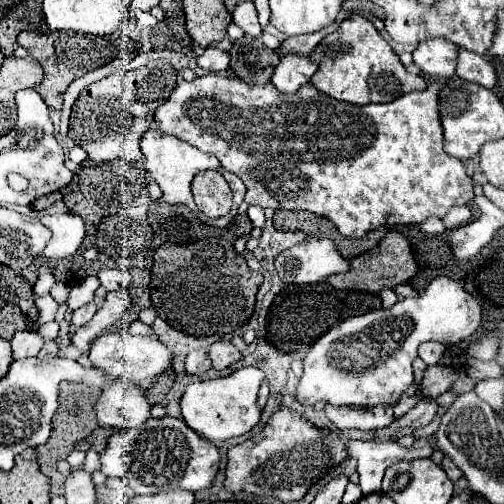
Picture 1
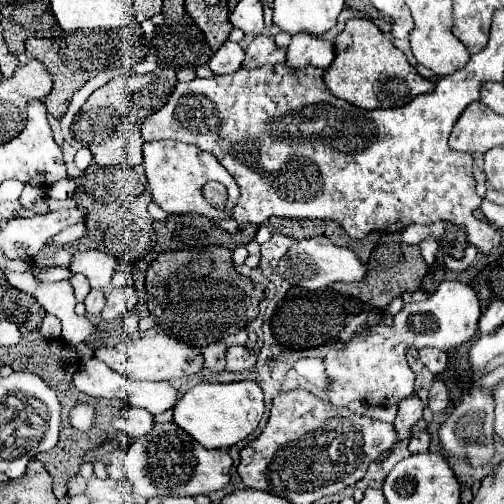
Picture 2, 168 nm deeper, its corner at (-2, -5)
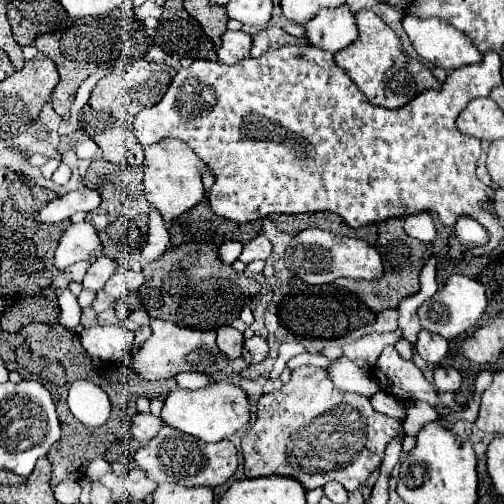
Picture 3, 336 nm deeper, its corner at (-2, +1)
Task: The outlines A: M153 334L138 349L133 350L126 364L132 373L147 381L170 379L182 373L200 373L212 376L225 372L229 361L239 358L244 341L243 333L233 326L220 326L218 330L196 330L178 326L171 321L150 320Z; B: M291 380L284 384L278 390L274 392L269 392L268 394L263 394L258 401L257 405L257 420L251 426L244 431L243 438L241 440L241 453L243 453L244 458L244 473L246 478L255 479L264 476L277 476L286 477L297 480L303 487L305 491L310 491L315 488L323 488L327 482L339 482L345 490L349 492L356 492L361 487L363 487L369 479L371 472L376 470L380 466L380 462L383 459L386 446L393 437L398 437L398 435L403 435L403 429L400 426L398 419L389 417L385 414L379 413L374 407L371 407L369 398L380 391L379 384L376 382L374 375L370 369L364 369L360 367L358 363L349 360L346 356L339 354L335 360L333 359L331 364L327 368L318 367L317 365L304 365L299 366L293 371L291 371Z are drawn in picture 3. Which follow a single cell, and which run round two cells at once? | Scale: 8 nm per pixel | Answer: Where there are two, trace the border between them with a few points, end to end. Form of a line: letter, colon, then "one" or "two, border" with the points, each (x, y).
A: two, border (216, 331), (215, 343), (228, 361)
B: two, border (326, 368), (328, 377), (336, 387), (343, 391), (365, 395), (368, 398)

